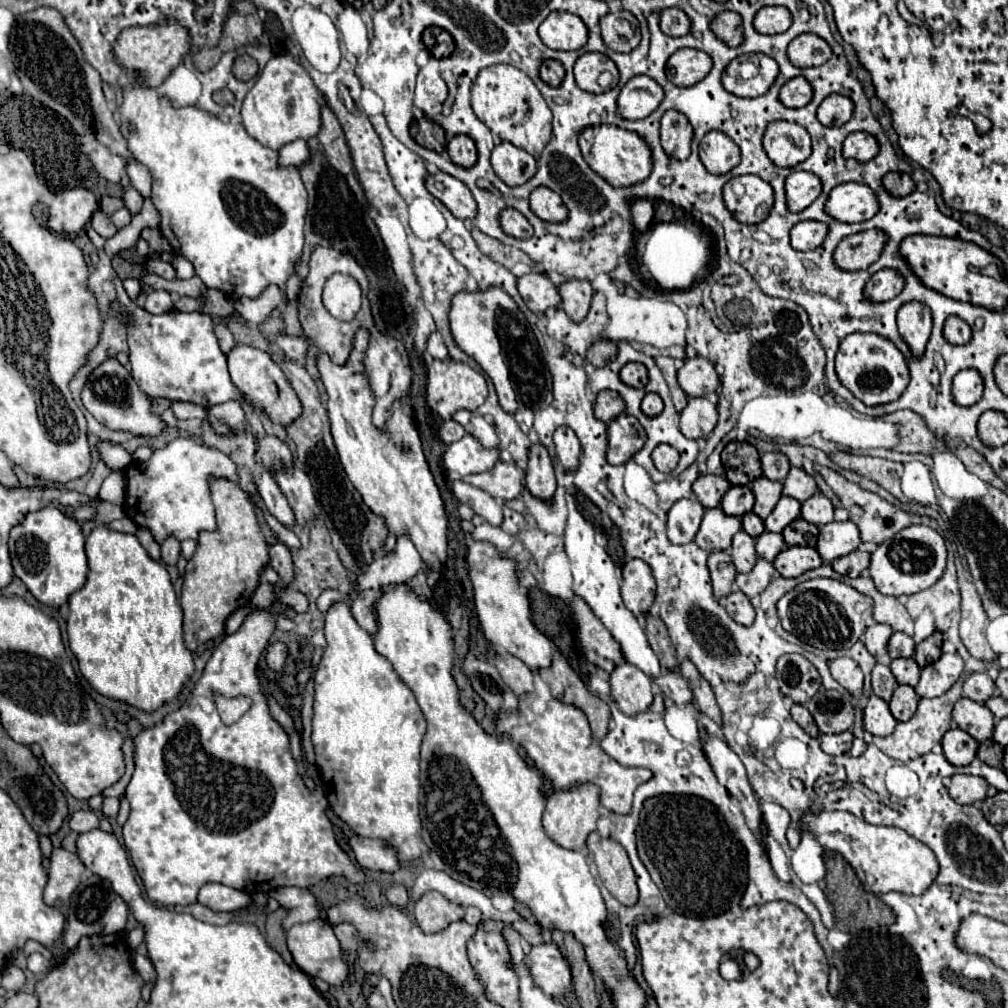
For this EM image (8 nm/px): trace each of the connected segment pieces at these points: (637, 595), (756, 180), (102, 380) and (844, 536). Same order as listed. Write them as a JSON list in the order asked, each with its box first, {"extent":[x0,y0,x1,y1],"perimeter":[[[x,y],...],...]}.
[{"extent":[621,560,655,616],"perimeter":[[[629,560],[623,568],[621,594],[633,616],[645,616],[655,600],[655,578],[643,560]]]},{"extent":[723,176,773,224],"perimeter":[[[735,176],[723,186],[723,204],[741,224],[759,224],[773,206],[773,188],[759,176]]]},{"extent":[81,356,165,436],"perimeter":[[[113,356],[91,372],[81,390],[81,402],[87,408],[87,412],[95,416],[97,422],[105,424],[111,430],[127,430],[137,436],[159,436],[165,430],[163,420],[151,412],[149,396],[145,396],[137,388],[137,382]]]},{"extent":[817,522,861,564],"perimeter":[[[829,522],[819,528],[817,536],[817,552],[825,564],[831,564],[833,560],[857,550],[861,544],[857,526],[847,522]]]}]

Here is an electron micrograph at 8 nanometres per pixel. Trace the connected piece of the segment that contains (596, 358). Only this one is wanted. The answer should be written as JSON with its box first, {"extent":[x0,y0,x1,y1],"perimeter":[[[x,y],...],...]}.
{"extent":[589,340,617,368],"perimeter":[[[597,340],[589,350],[589,364],[595,366],[595,368],[601,368],[609,362],[615,360],[617,356],[617,344],[615,342],[609,342],[609,340]]]}

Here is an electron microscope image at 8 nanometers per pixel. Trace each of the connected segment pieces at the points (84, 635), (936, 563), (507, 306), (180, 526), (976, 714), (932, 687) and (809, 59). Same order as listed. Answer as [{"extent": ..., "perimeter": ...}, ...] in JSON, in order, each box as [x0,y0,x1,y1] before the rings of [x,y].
[{"extent":[69,526,195,712],"perimeter":[[[105,526],[91,530],[85,552],[89,558],[87,584],[81,590],[73,592],[69,598],[69,648],[73,650],[79,662],[79,670],[93,690],[111,700],[135,706],[143,712],[155,712],[159,706],[177,700],[179,692],[195,672],[193,654],[183,642],[183,612],[177,604],[169,574],[161,562],[149,558],[137,536],[121,534]]]},{"extent":[869,526,947,596],"perimeter":[[[909,526],[877,546],[877,550],[871,554],[869,574],[871,574],[871,580],[875,582],[875,588],[881,594],[911,596],[915,592],[921,592],[933,586],[941,578],[945,570],[945,560],[947,560],[945,540],[933,528]]]},{"extent":[449,286,553,412],"perimeter":[[[489,286],[487,290],[477,290],[477,292],[469,292],[469,290],[457,292],[453,296],[451,308],[449,308],[449,328],[451,328],[455,344],[469,358],[473,358],[485,370],[485,374],[493,380],[493,386],[499,396],[499,404],[501,404],[501,408],[505,408],[505,412],[515,412],[515,410],[523,410],[523,408],[539,410],[539,408],[545,408],[551,404],[553,384],[551,384],[549,368],[541,356],[533,328],[529,326],[527,318],[523,316],[523,312],[517,308],[517,304],[511,300],[511,296],[507,292],[503,292],[497,286]]]},{"extent":[123,438,239,544],"perimeter":[[[175,438],[165,448],[155,450],[145,462],[131,462],[125,468],[127,496],[123,510],[139,526],[147,528],[155,542],[163,544],[169,536],[181,540],[197,540],[201,530],[215,530],[215,508],[211,502],[209,480],[225,478],[239,482],[237,466],[223,452],[195,442],[193,438]]]},{"extent":[953,698,993,742],"perimeter":[[[961,698],[953,708],[953,720],[959,724],[961,730],[965,730],[969,736],[973,736],[977,742],[983,742],[991,738],[993,734],[993,714],[985,704],[973,702],[969,698]]]},{"extent":[915,652,963,698],"perimeter":[[[957,652],[943,654],[937,662],[921,670],[921,678],[919,684],[915,686],[915,692],[921,698],[943,696],[957,682],[961,672],[963,672],[963,658]]]},{"extent":[787,34,831,68],"perimeter":[[[801,34],[791,40],[787,48],[787,56],[791,64],[797,68],[811,68],[827,62],[831,56],[831,48],[825,40],[821,40],[815,34]]]}]

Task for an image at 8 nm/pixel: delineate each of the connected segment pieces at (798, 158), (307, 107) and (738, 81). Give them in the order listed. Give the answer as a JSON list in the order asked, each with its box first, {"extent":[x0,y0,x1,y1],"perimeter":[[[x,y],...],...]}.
[{"extent":[763,122,811,168],"perimeter":[[[771,122],[763,134],[763,150],[779,168],[795,168],[811,154],[809,132],[793,122]]]},{"extent":[241,54,321,150],"perimeter":[[[291,54],[269,60],[255,86],[247,92],[241,108],[241,122],[249,136],[267,148],[279,150],[293,140],[309,140],[321,130],[321,94],[301,64]]]},{"extent":[721,54,779,98],"perimeter":[[[741,54],[729,62],[721,84],[727,92],[743,98],[765,94],[779,74],[779,66],[765,54]]]}]

